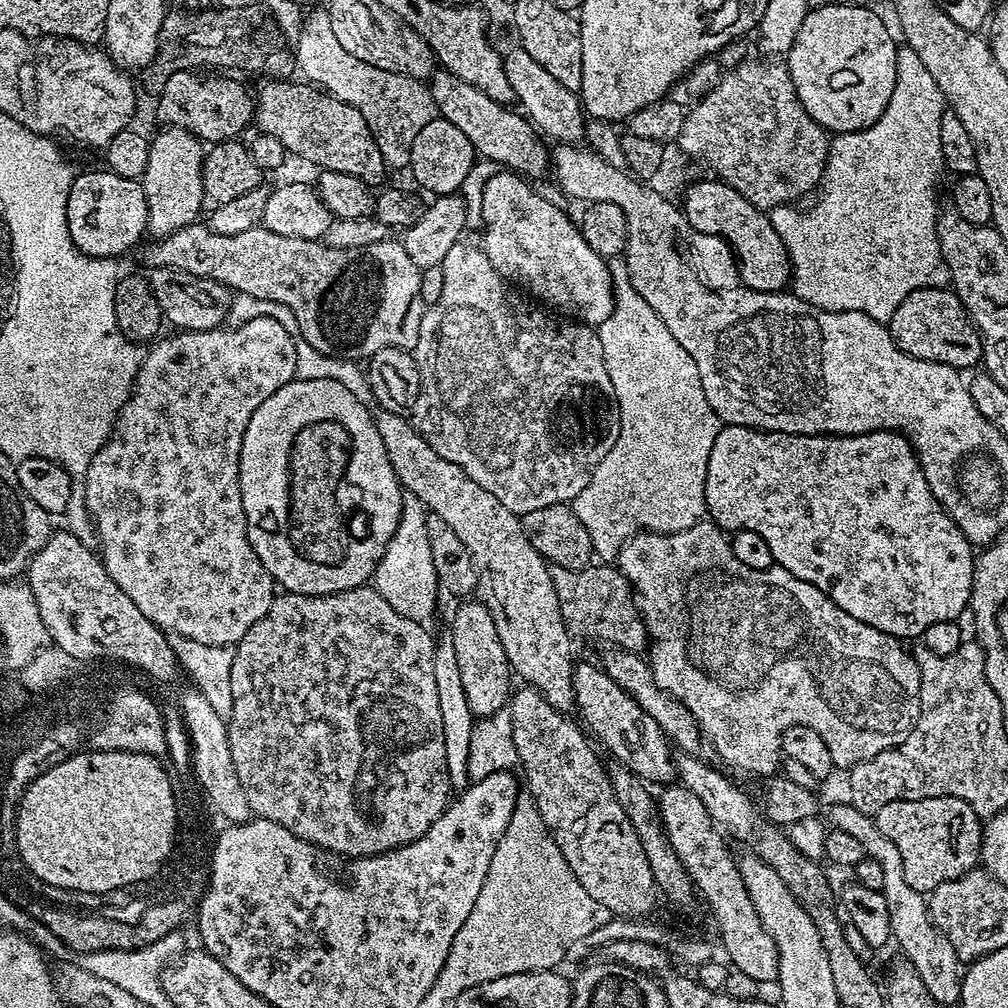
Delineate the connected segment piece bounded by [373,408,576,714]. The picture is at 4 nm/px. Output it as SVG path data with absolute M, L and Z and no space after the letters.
M380 408L373 420L401 487L423 502L429 513L442 518L470 550L479 575L477 589L481 601L491 611L513 673L529 687L538 689L559 712L573 713L574 640L562 618L551 567L534 549L519 513L507 509L460 467L442 458L405 415Z

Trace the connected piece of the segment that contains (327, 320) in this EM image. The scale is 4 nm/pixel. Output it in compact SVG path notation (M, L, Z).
M197 222L182 226L180 230L174 230L168 236L161 236L155 242L145 243L139 249L140 260L145 264L145 269L153 268L173 268L174 270L182 270L194 274L198 278L206 278L213 280L215 284L222 284L225 288L233 293L241 296L253 296L254 298L266 298L278 302L282 306L286 306L294 314L294 318L298 322L298 326L302 330L302 338L306 338L306 342L310 342L310 346L314 346L314 350L322 350L322 354L333 356L339 360L355 360L357 362L367 361L368 357L378 354L378 350L386 350L387 348L402 348L405 350L415 349L418 342L418 330L420 329L420 316L417 315L421 311L420 303L420 268L414 266L410 256L406 254L403 243L399 239L389 238L382 242L374 242L374 246L362 246L354 250L338 250L330 248L327 244L318 240L307 240L306 238L285 238L283 234L274 234L270 230L266 230L262 226L251 228L250 230L242 230L242 234L214 234L209 230L207 223Z

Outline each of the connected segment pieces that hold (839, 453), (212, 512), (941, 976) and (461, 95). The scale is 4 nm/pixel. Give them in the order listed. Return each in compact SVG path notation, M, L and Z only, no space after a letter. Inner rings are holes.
M724 424L718 438L714 438L714 450L710 450L710 462L706 466L706 506L712 523L724 529L725 533L754 530L754 534L762 534L779 567L785 568L800 580L818 586L818 590L822 590L822 594L846 610L850 618L858 618L858 622L866 622L866 626L874 626L891 636L923 637L924 631L934 626L934 622L956 620L963 612L965 615L972 599L974 546L964 537L962 530L958 530L950 514L946 514L932 493L930 482L926 480L912 444L898 432L881 430L857 436L795 436L785 432L765 432L762 428Z
M259 316L253 320L245 319L237 324L240 324L237 328L221 326L205 332L180 330L172 334L176 336L165 335L157 339L145 351L144 361L140 364L136 375L134 391L128 397L128 401L120 407L112 435L100 447L98 454L94 454L87 472L82 477L84 504L88 507L88 515L92 517L95 539L97 541L100 539L98 555L104 561L110 578L118 582L120 589L129 596L130 602L134 602L134 606L138 606L138 610L142 610L142 614L146 614L146 618L150 618L150 622L164 629L165 633L184 636L194 642L218 647L234 646L238 643L246 634L246 630L250 630L250 626L254 626L254 622L258 622L258 618L262 618L266 610L270 610L274 599L272 576L262 566L258 554L254 554L248 541L240 493L240 455L242 438L246 434L246 426L250 426L250 418L254 418L254 410L258 410L258 406L262 406L262 402L266 402L266 398L270 398L274 390L297 379L294 338L286 334L286 329L279 322L274 322L274 318ZM128 496L136 508L128 508Z
M843 802L844 804L832 804L828 808L828 816L826 820L832 828L845 831L858 841L862 846L865 857L876 859L883 871L883 885L881 892L886 898L886 907L890 909L890 926L892 927L892 940L900 943L903 955L909 962L916 967L918 974L922 978L922 982L926 982L926 990L930 990L932 997L942 1006L948 1004L955 1005L962 994L962 982L966 971L965 961L958 958L958 954L954 950L954 946L948 941L948 937L941 932L938 926L934 926L934 922L928 913L928 902L925 893L914 890L914 886L910 886L910 882L906 882L906 866L902 862L902 853L898 851L898 846L894 846L894 842L890 842L890 838L886 838L886 834L882 834L882 830L878 830L875 819L873 817L862 814L862 810L858 810L851 802Z
M433 71L430 79L427 81L427 86L429 94L434 98L434 106L436 107L439 119L446 122L454 122L454 126L458 126L458 130L462 130L462 134L466 134L466 138L470 138L474 150L483 159L492 160L501 169L511 170L525 178L540 176L543 172L547 173L549 171L549 145L543 144L545 141L542 139L541 133L537 131L527 116L519 111L516 111L517 113L511 112L513 109L509 105L499 104L494 98L482 94L482 90L470 86L470 82L462 82L462 78L458 78L458 74L453 72Z

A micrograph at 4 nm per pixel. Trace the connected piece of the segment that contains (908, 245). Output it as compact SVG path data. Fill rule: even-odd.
M907 46L897 47L896 50L896 81L894 90L890 94L890 102L886 110L869 128L861 132L841 132L831 137L828 146L828 163L824 168L823 180L819 183L816 205L803 212L800 206L791 203L778 205L768 212L768 221L778 230L778 238L788 251L788 257L792 263L792 279L790 288L794 295L802 302L810 302L810 306L818 306L827 312L861 312L870 318L881 322L892 319L894 310L902 306L902 302L914 290L919 288L943 288L949 283L948 267L942 258L942 250L938 246L938 234L936 233L936 217L938 215L938 203L936 204L936 183L940 180L940 172L945 171L942 158L941 127L942 114L946 110L946 101L942 90L938 90L938 82L930 75L930 70L922 66L922 58L913 48Z

